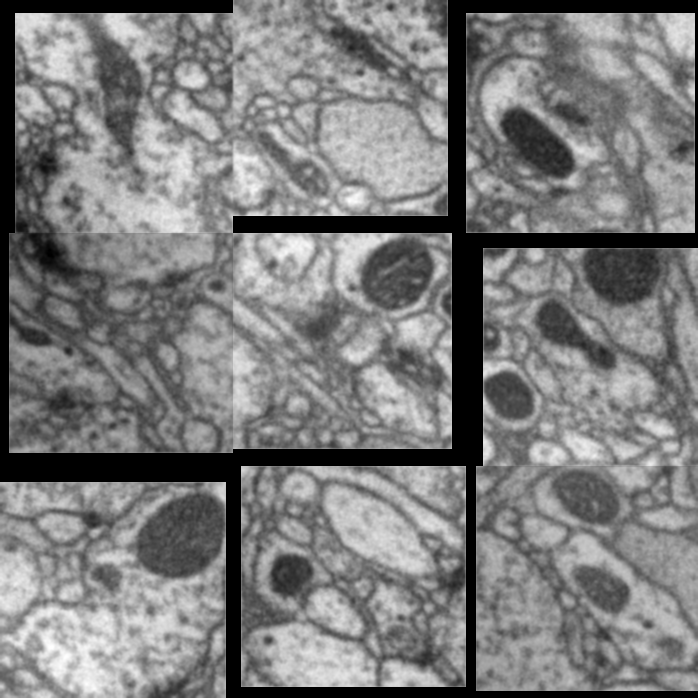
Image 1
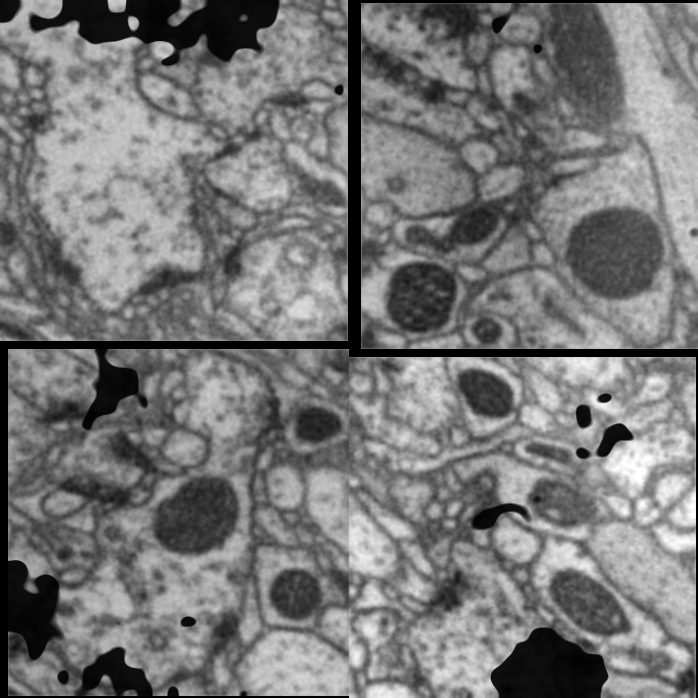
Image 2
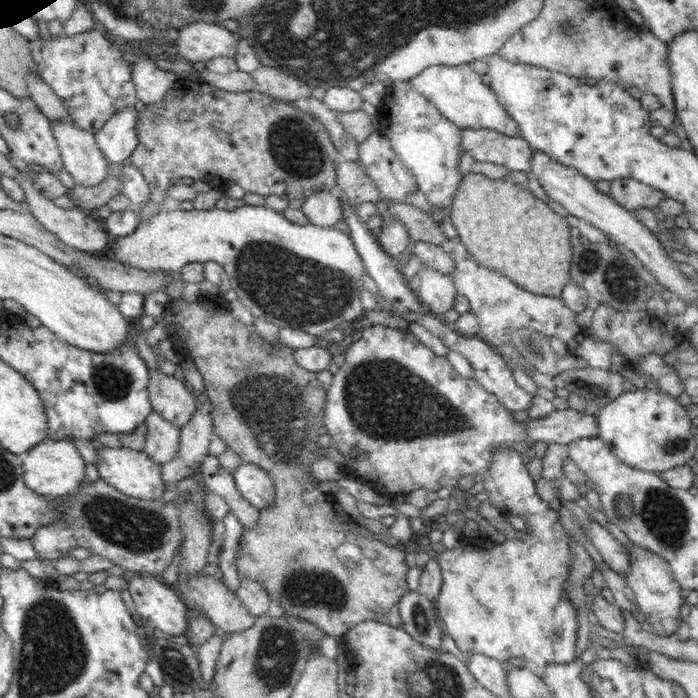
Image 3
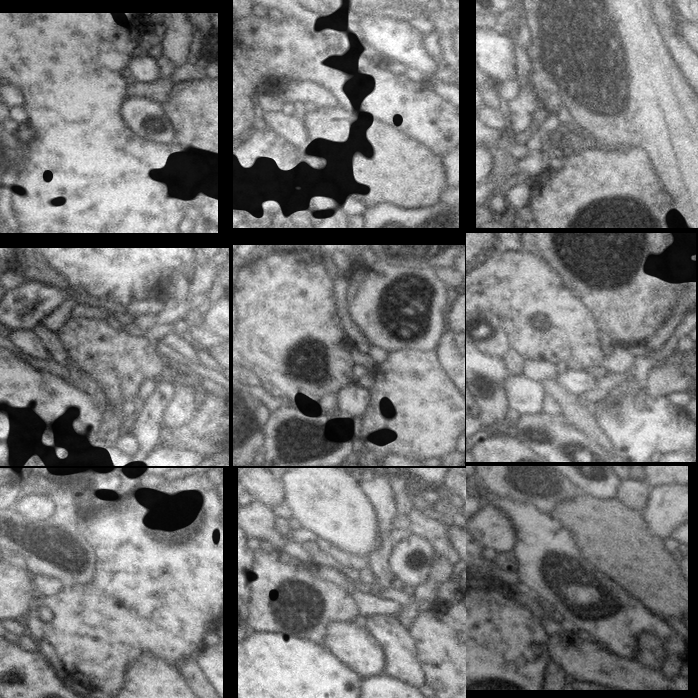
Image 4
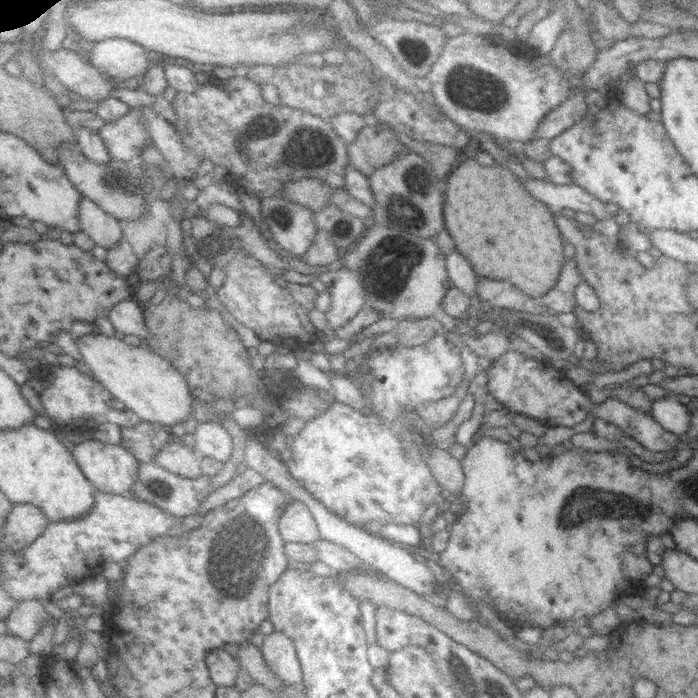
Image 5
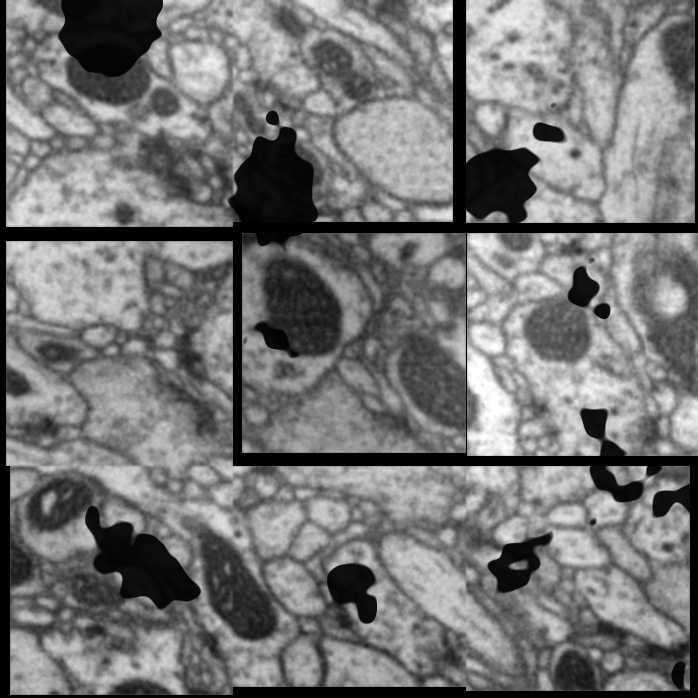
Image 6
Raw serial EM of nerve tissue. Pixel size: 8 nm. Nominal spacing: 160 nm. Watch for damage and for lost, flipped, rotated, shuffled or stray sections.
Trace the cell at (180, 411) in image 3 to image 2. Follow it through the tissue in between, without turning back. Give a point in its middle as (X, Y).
(285, 486)

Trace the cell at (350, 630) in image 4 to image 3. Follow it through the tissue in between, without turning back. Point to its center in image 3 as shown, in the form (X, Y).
(136, 475)

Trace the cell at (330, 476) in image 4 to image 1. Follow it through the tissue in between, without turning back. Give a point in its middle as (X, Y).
(371, 529)

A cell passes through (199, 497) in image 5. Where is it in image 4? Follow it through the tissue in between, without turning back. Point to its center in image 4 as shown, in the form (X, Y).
(285, 598)

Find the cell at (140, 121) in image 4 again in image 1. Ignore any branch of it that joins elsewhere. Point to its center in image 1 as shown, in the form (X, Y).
(181, 106)

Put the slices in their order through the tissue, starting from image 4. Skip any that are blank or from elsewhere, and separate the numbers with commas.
4, 2, 1, 5, 6, 3

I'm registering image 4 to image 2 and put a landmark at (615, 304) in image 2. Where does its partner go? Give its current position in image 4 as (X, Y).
(601, 297)

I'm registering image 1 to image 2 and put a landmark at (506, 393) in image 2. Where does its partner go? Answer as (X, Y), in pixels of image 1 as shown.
(526, 401)

